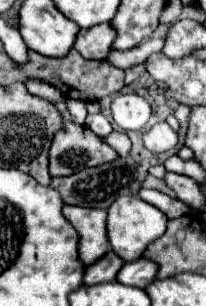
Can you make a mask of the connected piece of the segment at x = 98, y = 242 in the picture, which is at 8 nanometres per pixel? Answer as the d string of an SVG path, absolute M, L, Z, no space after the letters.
M64 205L64 217L80 233L80 259L86 265L92 265L96 259L104 257L110 251L108 231L106 231L106 211L88 209L78 205Z

